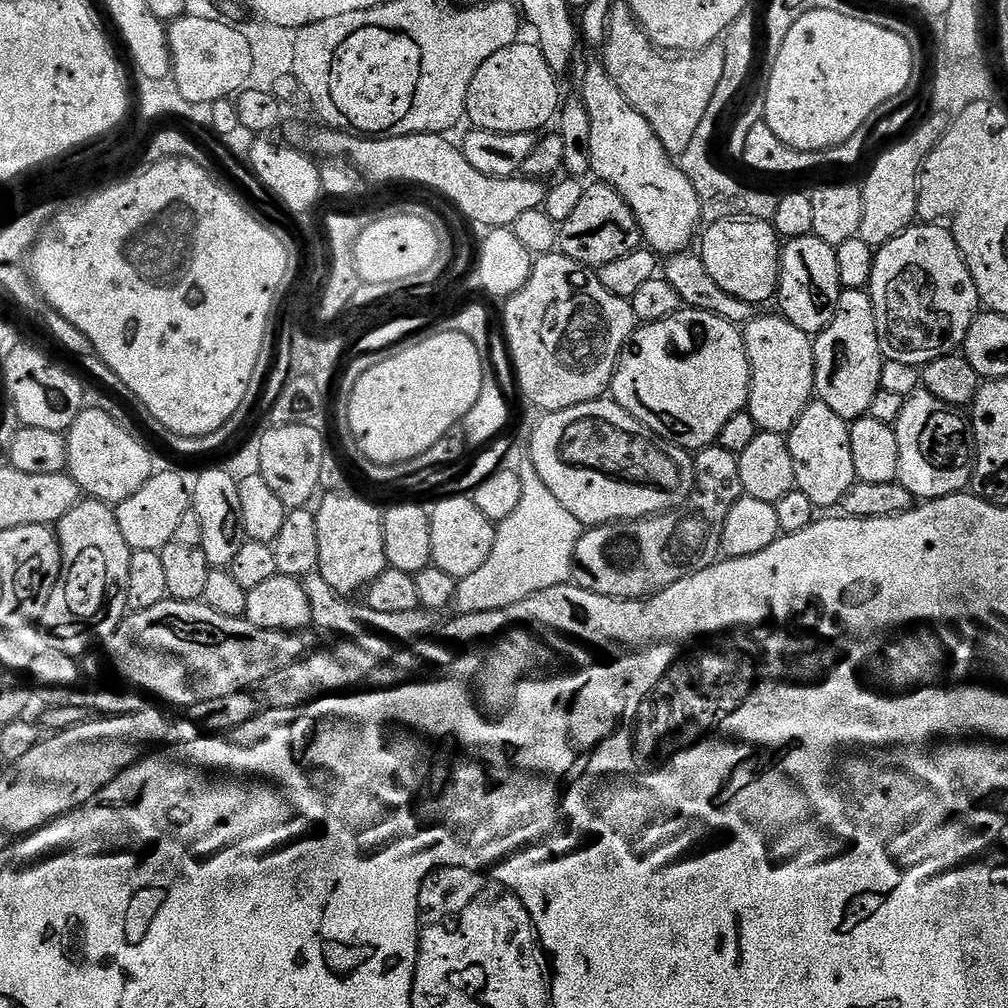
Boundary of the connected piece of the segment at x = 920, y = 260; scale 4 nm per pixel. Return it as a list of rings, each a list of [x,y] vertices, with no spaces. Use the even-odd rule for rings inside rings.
[[[923,222],[907,228],[902,234],[898,234],[898,238],[876,249],[870,295],[872,305],[876,307],[876,333],[880,339],[880,355],[885,360],[917,366],[953,355],[963,345],[970,326],[982,308],[974,278],[970,278],[970,270],[954,238],[939,224]]]

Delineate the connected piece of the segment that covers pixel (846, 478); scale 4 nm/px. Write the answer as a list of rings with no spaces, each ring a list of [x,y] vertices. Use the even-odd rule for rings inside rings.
[[[818,398],[806,406],[802,418],[787,433],[790,458],[794,458],[796,491],[806,494],[817,510],[835,509],[856,485],[854,453],[850,450],[849,421],[838,418],[826,402]]]

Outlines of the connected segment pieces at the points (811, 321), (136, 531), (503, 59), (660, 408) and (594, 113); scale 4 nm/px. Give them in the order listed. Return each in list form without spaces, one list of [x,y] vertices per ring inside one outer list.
[[[813,235],[794,238],[783,245],[780,253],[778,312],[784,319],[815,338],[828,329],[830,322],[834,322],[841,291],[838,258],[833,245],[822,242],[822,238]]]
[[[157,470],[148,479],[146,486],[142,486],[142,490],[137,490],[134,494],[130,494],[130,498],[126,498],[126,502],[115,505],[114,511],[118,518],[118,530],[122,530],[122,538],[126,538],[126,542],[132,547],[133,552],[138,550],[161,552],[171,540],[176,539],[178,525],[182,523],[183,516],[187,512],[193,511],[189,481],[187,484],[184,481],[183,474],[180,472]]]
[[[517,42],[498,50],[494,58],[486,58],[482,66],[478,66],[478,74],[474,74],[474,82],[470,82],[470,90],[466,98],[466,120],[473,129],[481,128],[487,132],[501,132],[502,134],[518,134],[519,132],[539,133],[539,128],[544,128],[548,123],[557,119],[562,107],[560,96],[561,81],[550,70],[550,62],[542,58],[539,44]]]
[[[685,307],[670,318],[662,318],[662,322],[637,327],[620,352],[610,396],[618,406],[634,414],[638,422],[650,426],[656,436],[685,450],[699,450],[715,445],[722,426],[726,426],[734,414],[747,409],[751,377],[743,331],[722,317]]]
[[[596,62],[585,70],[578,95],[590,114],[590,162],[595,179],[622,194],[638,218],[643,243],[653,252],[664,258],[687,253],[702,224],[700,199],[690,178],[658,142],[650,122],[626,102],[626,94],[618,90],[603,63]]]

